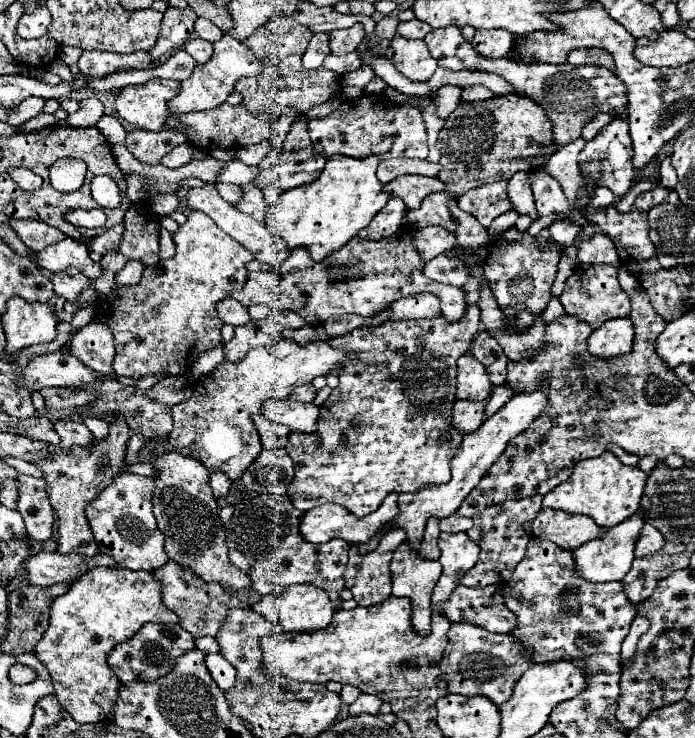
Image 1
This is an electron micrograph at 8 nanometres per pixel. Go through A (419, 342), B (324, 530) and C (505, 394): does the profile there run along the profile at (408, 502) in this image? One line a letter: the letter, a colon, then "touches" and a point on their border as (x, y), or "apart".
A: touches (442, 483)
B: touches (386, 525)
C: touches (499, 408)

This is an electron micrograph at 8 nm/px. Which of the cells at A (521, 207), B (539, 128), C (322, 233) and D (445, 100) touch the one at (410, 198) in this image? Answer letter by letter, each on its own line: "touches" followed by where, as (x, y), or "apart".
A: apart
B: touches (441, 182)
C: touches (385, 190)
D: apart

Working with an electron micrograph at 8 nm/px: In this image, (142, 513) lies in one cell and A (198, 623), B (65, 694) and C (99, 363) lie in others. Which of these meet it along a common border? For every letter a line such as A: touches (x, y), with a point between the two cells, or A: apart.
A: touches (161, 566)
B: touches (134, 569)
C: apart

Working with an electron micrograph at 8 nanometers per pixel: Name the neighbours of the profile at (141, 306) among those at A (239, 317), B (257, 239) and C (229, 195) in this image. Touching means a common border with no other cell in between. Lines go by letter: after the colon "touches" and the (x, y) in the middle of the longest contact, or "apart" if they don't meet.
A: touches (216, 310)
B: touches (225, 232)
C: apart

